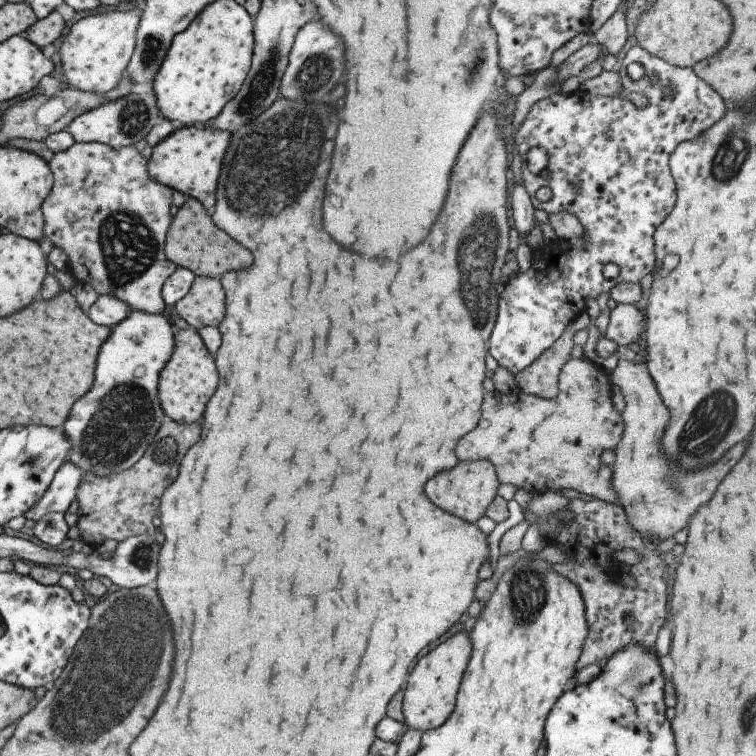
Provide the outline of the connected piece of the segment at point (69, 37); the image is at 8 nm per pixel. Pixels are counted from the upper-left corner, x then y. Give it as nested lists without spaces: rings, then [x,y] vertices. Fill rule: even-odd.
[[[138,7],[106,10],[88,14],[70,26],[59,48],[62,76],[70,87],[87,93],[107,93],[121,81],[135,51],[141,14]]]

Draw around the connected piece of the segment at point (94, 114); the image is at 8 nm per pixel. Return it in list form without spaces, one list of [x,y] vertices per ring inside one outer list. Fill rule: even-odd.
[[[130,93],[128,96],[81,114],[64,131],[72,134],[75,142],[104,143],[118,148],[126,145],[132,146],[136,142],[146,139],[148,133],[159,123],[161,118],[162,114],[159,111],[154,93]]]

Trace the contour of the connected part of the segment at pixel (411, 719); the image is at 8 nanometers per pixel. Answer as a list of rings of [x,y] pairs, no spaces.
[[[461,631],[436,646],[434,650],[430,650],[426,656],[422,656],[422,660],[414,666],[404,690],[402,714],[404,714],[406,728],[423,733],[442,726],[448,720],[450,712],[454,710],[458,686],[470,660],[471,652],[469,633]]]

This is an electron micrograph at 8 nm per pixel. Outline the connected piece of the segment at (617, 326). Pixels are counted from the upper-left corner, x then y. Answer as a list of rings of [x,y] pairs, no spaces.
[[[634,304],[617,305],[611,311],[611,319],[606,338],[612,339],[618,346],[627,348],[628,344],[637,343],[645,330],[647,312]]]

